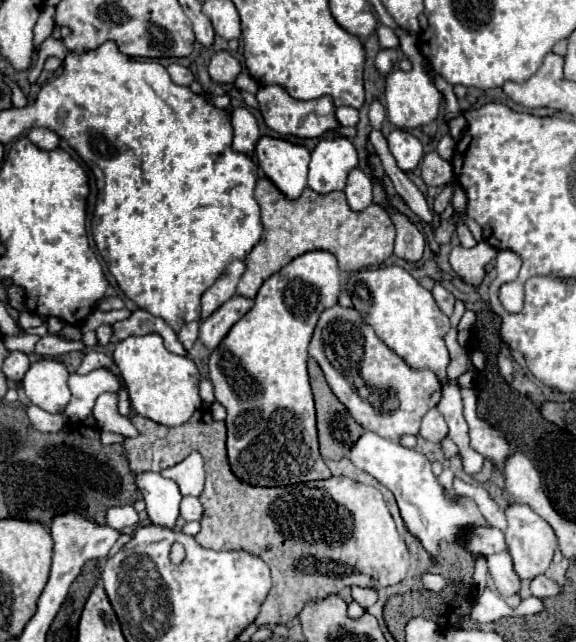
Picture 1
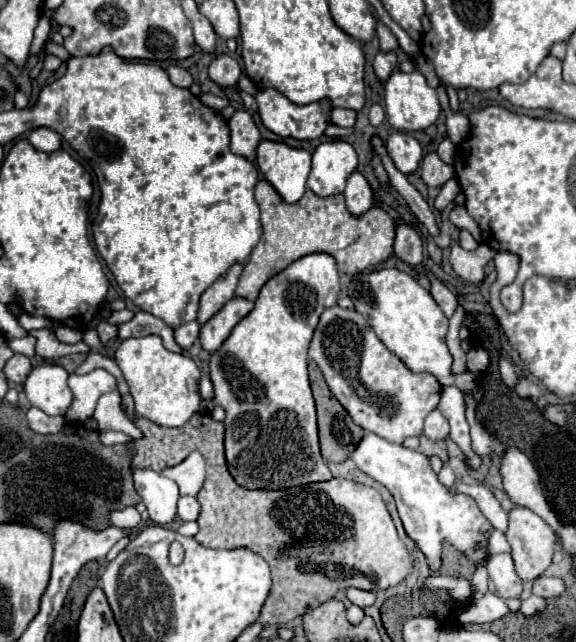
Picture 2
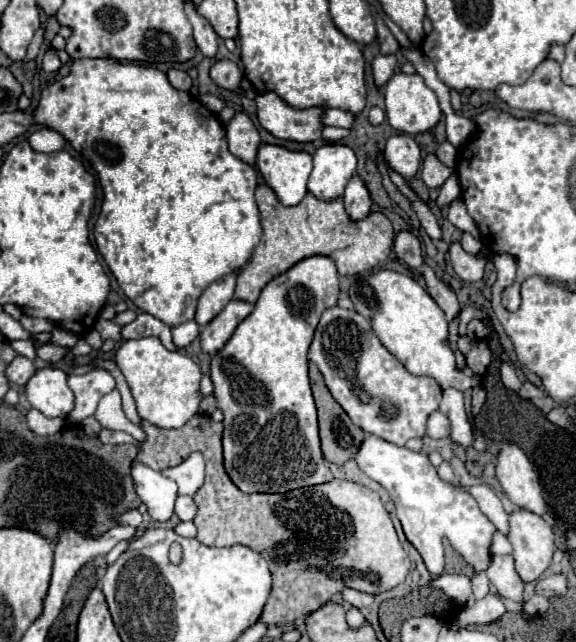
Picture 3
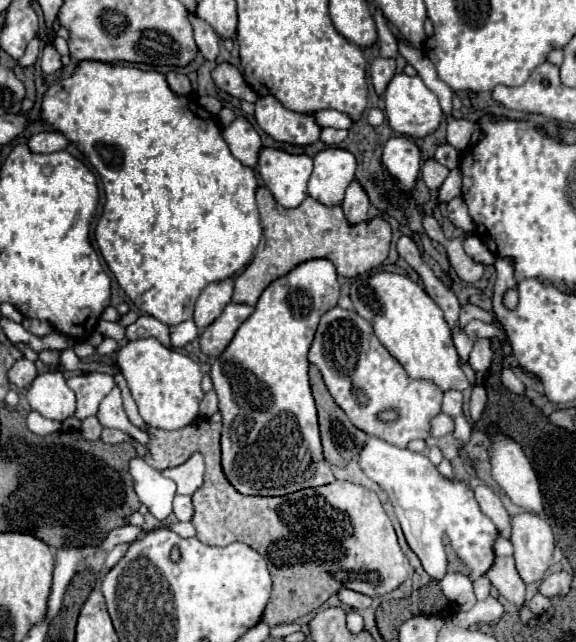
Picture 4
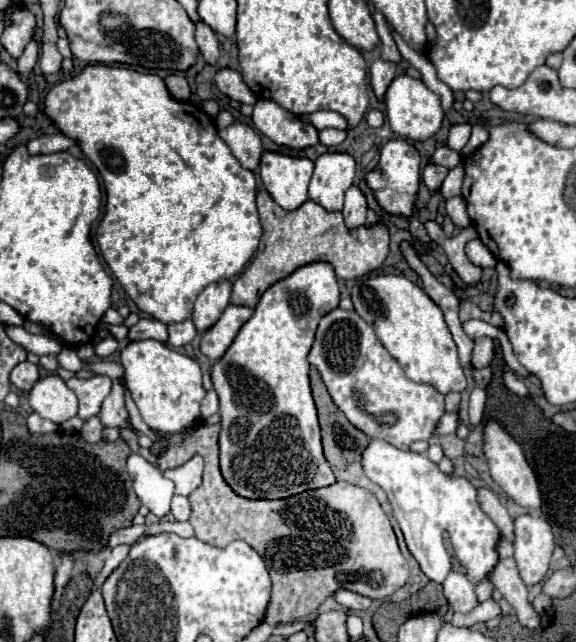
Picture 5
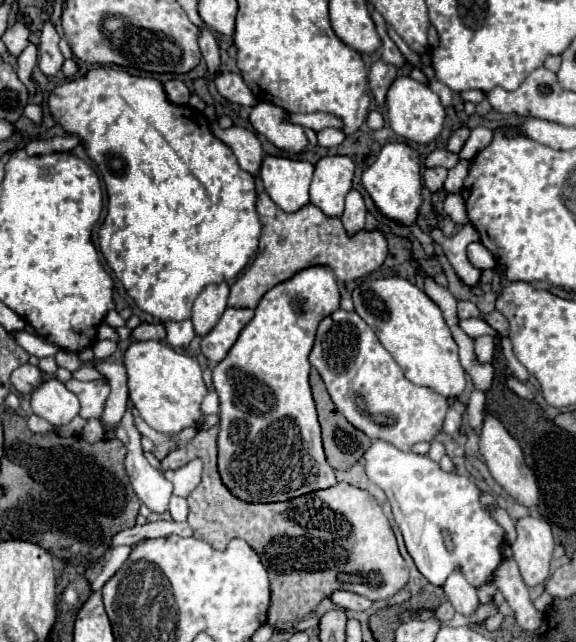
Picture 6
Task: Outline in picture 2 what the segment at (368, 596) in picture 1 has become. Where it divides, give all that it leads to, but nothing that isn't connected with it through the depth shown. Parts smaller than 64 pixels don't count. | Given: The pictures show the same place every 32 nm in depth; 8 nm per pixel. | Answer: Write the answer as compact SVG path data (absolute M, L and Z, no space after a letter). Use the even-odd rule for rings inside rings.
M348 588L346 590L346 598L360 606L360 608L366 608L366 606L372 606L374 600L376 600L376 594L374 592L364 592L364 590L358 590L358 588Z

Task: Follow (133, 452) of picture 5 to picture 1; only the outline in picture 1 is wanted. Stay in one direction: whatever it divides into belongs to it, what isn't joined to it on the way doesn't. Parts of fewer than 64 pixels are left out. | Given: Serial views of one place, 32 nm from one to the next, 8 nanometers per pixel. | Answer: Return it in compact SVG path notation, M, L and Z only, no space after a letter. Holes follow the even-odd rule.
M136 472L136 488L146 502L146 512L152 524L172 528L182 500L178 484L158 472Z

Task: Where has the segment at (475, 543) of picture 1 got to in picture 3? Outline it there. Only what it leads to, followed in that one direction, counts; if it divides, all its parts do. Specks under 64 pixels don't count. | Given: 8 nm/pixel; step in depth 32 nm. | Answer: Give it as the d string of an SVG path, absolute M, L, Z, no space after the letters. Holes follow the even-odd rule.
M496 532L494 534L492 554L512 554L512 544L508 542L508 538L502 532Z

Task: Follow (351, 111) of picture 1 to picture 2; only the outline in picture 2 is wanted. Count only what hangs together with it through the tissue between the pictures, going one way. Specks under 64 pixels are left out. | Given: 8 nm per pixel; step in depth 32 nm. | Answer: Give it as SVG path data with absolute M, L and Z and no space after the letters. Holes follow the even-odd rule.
M332 108L328 122L334 126L344 126L344 128L352 128L356 122L356 112L348 112L346 108Z

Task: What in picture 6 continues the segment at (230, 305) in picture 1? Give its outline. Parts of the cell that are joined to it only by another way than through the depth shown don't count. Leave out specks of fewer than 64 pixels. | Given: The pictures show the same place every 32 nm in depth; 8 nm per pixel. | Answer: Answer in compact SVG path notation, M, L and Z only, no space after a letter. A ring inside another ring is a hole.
M228 308L216 328L202 338L202 354L210 362L222 362L234 342L238 340L242 328L254 318L254 310L248 308Z

